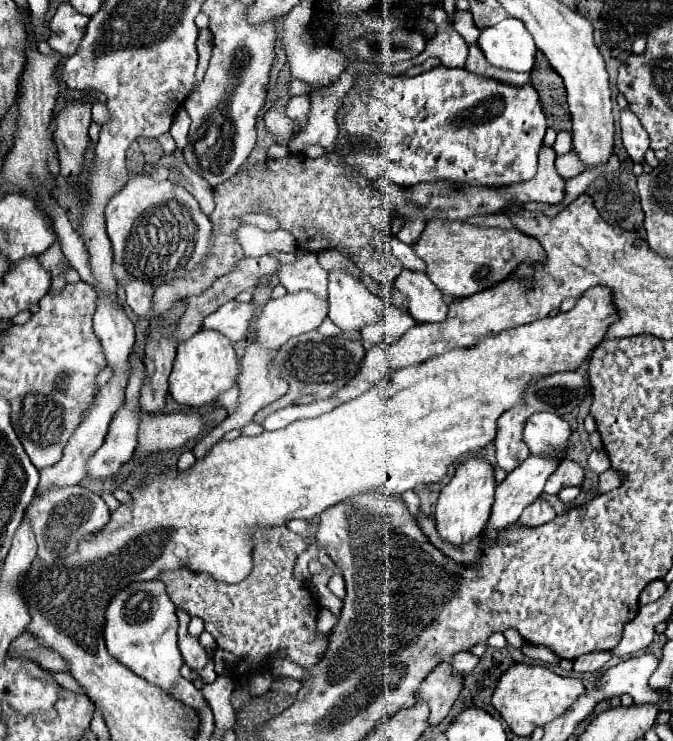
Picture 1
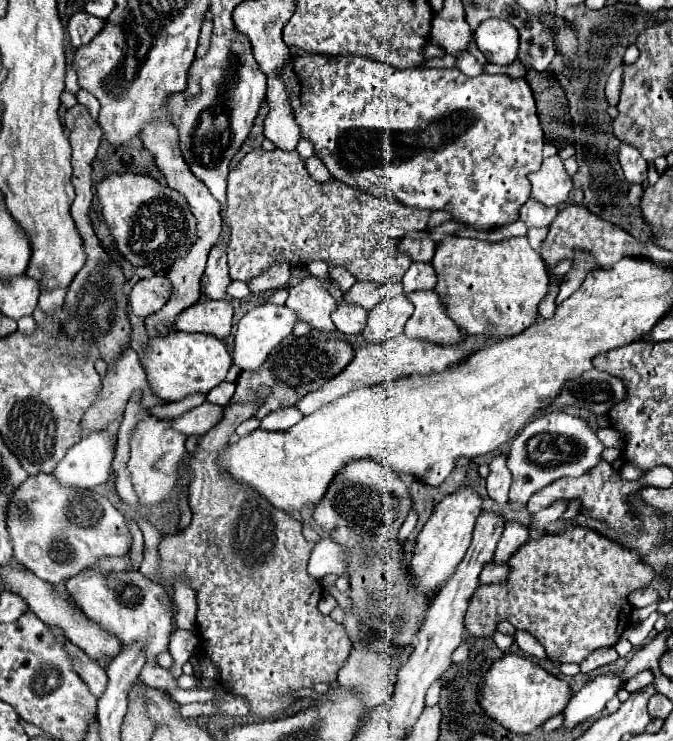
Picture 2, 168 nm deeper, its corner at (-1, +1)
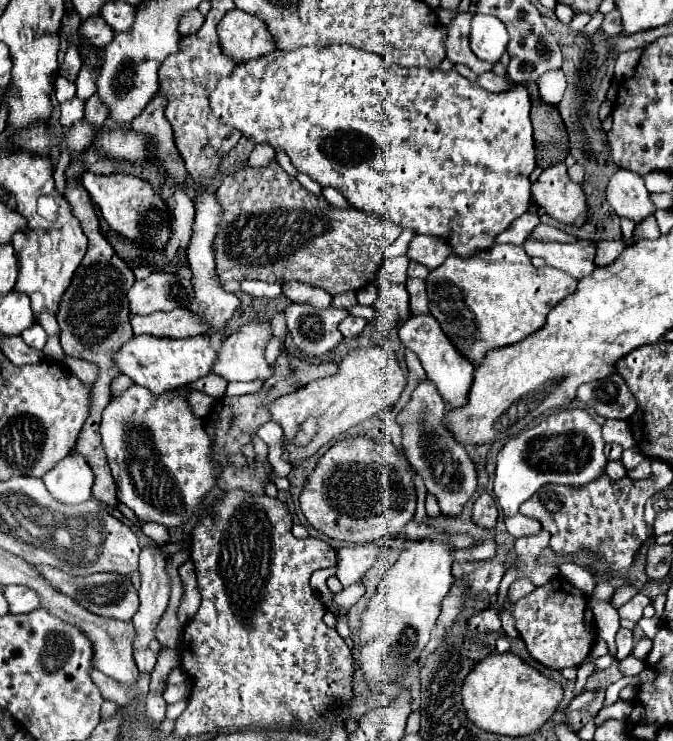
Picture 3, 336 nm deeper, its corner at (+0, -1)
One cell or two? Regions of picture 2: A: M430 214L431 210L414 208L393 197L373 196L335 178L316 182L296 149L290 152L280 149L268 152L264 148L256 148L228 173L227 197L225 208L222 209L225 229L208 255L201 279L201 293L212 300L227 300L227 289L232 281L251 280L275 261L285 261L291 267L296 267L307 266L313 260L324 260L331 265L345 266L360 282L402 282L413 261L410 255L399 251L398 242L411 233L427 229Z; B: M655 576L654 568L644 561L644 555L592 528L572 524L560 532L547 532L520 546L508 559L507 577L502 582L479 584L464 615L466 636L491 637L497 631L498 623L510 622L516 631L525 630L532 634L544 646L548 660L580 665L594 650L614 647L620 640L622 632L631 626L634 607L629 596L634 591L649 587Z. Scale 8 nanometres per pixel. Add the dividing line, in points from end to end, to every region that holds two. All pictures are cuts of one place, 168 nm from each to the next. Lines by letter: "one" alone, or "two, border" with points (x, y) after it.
A: two, border (225, 228), (228, 233), (228, 239), (224, 248), (226, 263), (228, 275), (232, 280)
B: one

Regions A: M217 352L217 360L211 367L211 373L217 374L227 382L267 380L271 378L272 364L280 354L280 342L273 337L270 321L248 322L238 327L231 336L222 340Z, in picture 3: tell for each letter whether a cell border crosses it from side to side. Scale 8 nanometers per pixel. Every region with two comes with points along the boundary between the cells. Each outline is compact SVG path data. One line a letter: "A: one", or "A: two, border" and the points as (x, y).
A: two, border (272, 336), (264, 345), (263, 351), (264, 359), (271, 366)

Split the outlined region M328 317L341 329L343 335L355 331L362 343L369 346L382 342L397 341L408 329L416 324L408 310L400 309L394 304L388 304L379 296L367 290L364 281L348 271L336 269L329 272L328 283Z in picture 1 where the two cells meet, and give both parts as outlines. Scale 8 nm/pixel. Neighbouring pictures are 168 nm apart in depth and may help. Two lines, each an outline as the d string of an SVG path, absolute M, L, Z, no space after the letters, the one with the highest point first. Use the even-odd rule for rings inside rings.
M336 269L329 272L328 317L341 329L343 335L366 327L381 317L386 302L367 290L364 281L348 271Z
M387 303L381 317L361 328L358 337L367 346L397 341L415 324L416 321L414 321L413 316L410 316L408 310L400 309L394 304Z

